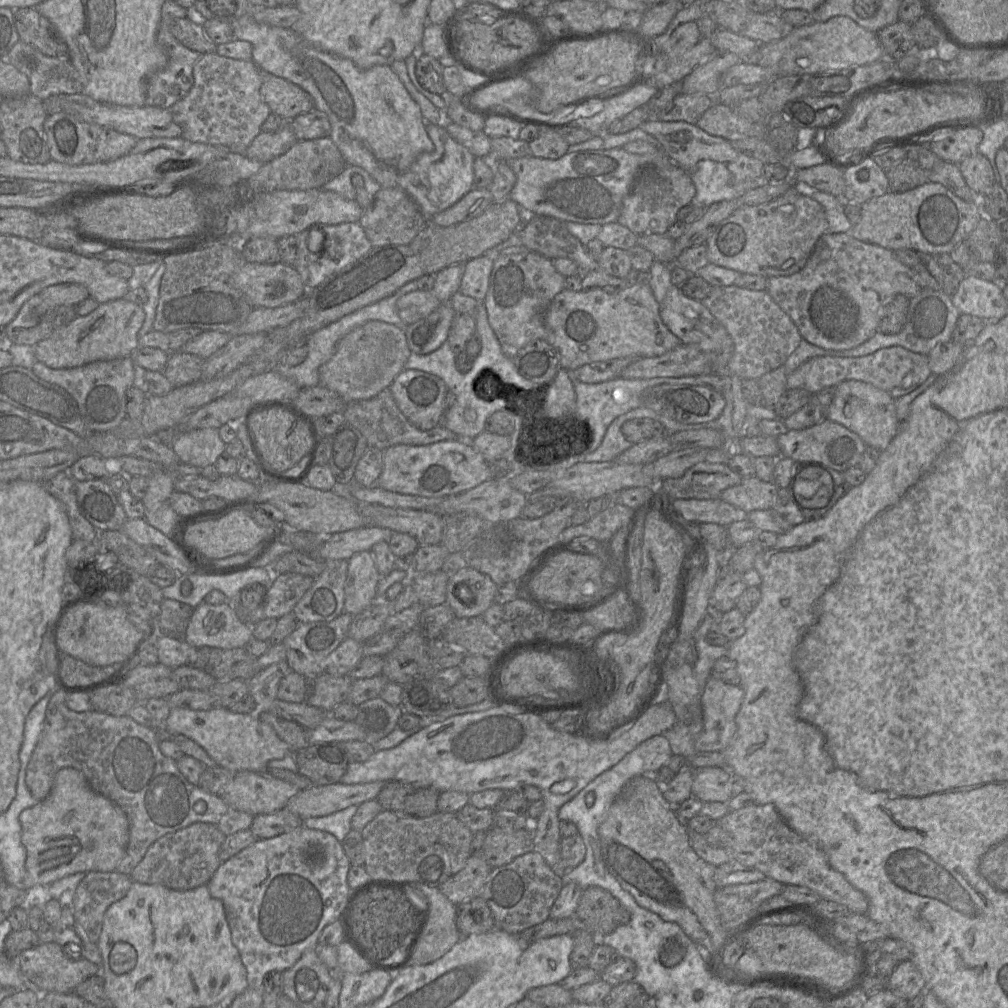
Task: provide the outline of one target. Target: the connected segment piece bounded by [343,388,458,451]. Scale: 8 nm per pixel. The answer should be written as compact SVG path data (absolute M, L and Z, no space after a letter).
M390 388L382 390L375 397L367 400L347 402L343 414L346 424L361 432L367 441L368 447L375 447L382 451L398 444L421 446L458 439L457 435L446 427L436 426L425 431L415 427L398 408Z

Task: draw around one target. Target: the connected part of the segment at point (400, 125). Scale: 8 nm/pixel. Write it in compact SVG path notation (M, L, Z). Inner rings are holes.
M251 13L230 24L234 39L251 43L252 61L259 69L296 84L312 96L314 108L328 116L330 138L346 164L363 168L382 188L396 187L398 177L421 153L434 150L419 105L391 66L360 69L350 59L312 45L290 28L257 22Z

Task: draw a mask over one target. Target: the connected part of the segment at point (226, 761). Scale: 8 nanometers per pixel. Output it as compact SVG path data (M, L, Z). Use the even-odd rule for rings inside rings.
M226 707L209 710L170 708L163 729L170 735L183 735L200 745L215 765L234 775L239 771L263 772L271 760L282 759L290 753L288 745L275 730L259 719L257 713L234 713Z

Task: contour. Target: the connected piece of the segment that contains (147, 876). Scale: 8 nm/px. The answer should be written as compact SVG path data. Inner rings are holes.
M193 823L156 840L129 876L134 882L159 884L178 891L206 885L221 863L219 851L225 838L214 824Z

